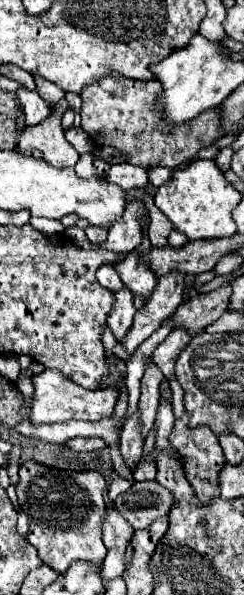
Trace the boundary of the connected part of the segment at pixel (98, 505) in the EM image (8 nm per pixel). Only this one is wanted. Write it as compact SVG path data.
M25 460L21 464L17 498L21 510L29 518L27 540L37 548L43 564L53 568L57 574L67 572L67 568L75 560L87 560L97 568L103 566L103 560L107 556L107 548L101 540L105 488L105 478L97 470L55 470L35 460Z

